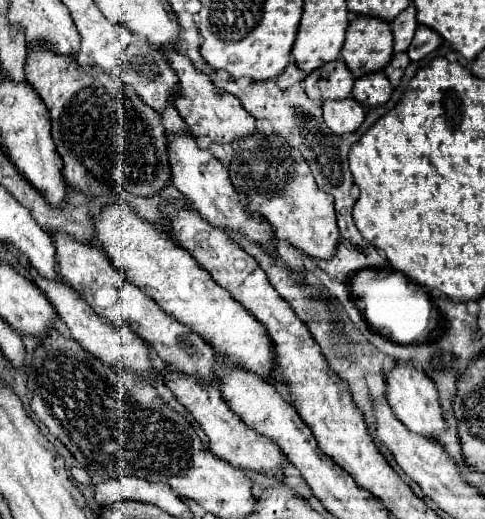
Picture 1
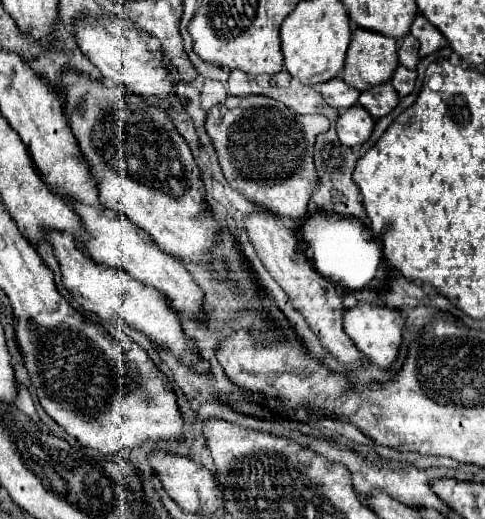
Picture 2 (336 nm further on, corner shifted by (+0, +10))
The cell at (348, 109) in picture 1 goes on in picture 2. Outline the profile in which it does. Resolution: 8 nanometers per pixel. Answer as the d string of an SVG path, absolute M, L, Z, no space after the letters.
M355 105L353 109L345 109L339 119L337 119L337 135L339 141L347 147L353 145L361 145L369 139L371 131L373 131L373 117L369 117L369 113L365 113L365 109L361 109L361 105Z

